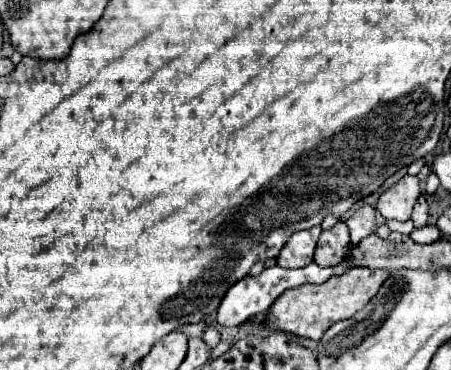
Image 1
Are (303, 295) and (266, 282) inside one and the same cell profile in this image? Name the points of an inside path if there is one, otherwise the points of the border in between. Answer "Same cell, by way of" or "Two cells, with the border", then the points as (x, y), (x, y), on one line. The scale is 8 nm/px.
Two cells, with the border (267, 314), (272, 304), (286, 290), (303, 285), (323, 284), (332, 278), (342, 277), (344, 274), (349, 273), (355, 265)

